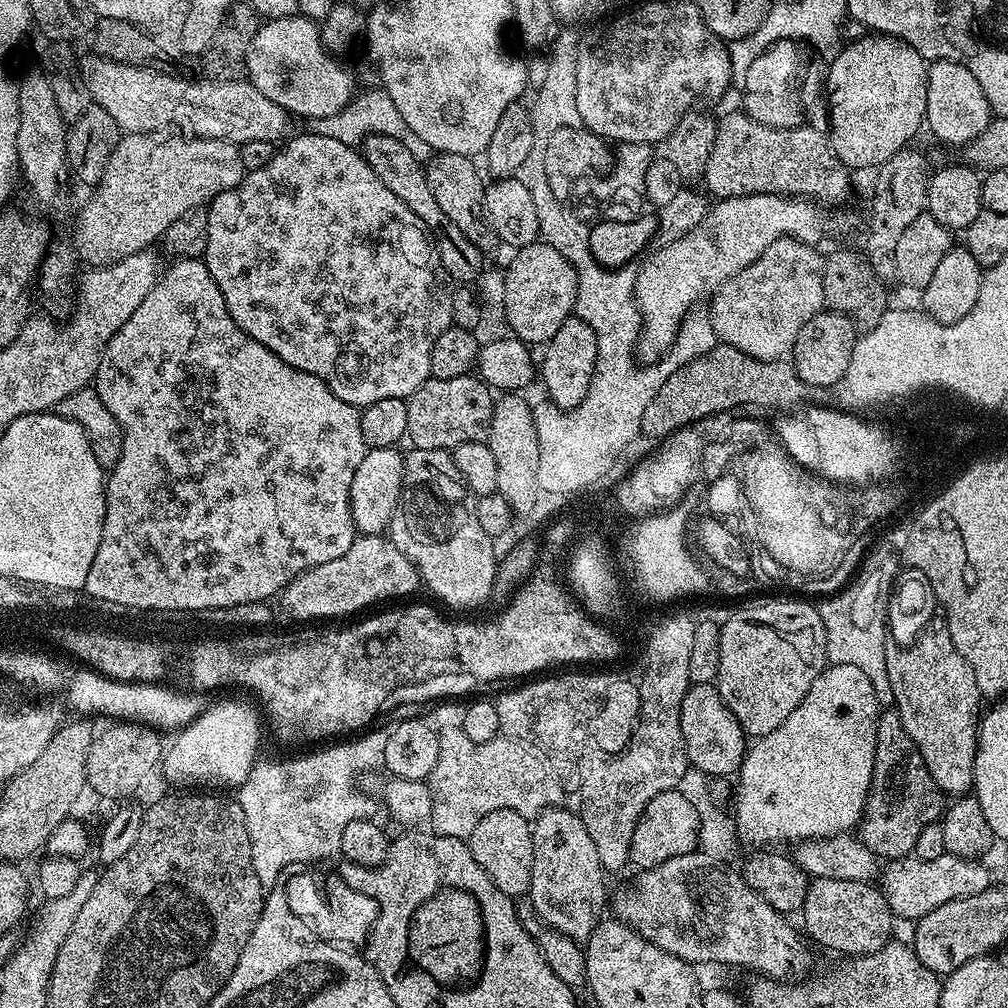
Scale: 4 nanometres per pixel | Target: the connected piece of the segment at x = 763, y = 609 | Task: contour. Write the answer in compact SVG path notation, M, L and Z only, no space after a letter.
M764 600L749 608L740 608L720 624L720 654L716 688L722 694L726 706L738 718L749 737L759 738L778 730L790 714L806 698L806 690L814 686L814 678L826 667L827 632L823 628L820 609L804 600Z

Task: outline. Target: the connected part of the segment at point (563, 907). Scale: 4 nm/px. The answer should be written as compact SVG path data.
M557 806L545 808L532 824L534 838L534 870L530 878L527 895L532 897L534 910L551 928L566 934L571 940L587 942L590 934L600 923L604 912L604 867L598 862L598 850L594 846L594 838L590 838L590 830L581 822L575 811L567 812L567 807Z

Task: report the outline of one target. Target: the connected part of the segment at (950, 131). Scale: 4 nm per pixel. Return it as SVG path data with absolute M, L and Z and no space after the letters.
M933 59L928 66L928 85L926 86L926 121L927 131L932 131L944 144L967 146L977 140L988 125L994 113L986 102L978 78L968 75L966 66L953 60Z

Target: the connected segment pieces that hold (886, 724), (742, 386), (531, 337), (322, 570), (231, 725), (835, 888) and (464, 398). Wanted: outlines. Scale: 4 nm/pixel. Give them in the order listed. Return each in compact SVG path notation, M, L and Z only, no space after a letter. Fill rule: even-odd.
M896 710L881 711L876 720L876 757L872 785L864 814L858 825L858 839L881 861L902 860L916 851L918 834L943 817L946 796L935 784L918 746L903 729Z
M720 342L706 354L674 370L674 374L662 382L658 394L650 398L646 411L642 414L640 436L649 436L655 442L660 442L696 420L720 413L735 413L738 410L736 408L792 410L805 403L803 400L806 394L813 405L829 403L829 389L809 388L802 382L802 378L798 378L791 359L759 360L734 346Z
M528 242L524 249L512 260L512 265L507 266L505 276L505 318L511 335L515 339L524 341L529 346L547 345L550 338L566 322L566 318L573 315L576 307L576 291L578 290L578 278L574 266L566 262L566 258L554 246L543 242Z
M363 534L357 535L356 540L350 546L350 550L346 550L346 554L342 554L342 558L333 558L330 562L322 562L322 566L314 566L310 570L306 570L300 576L295 576L294 579L290 583L288 583L288 587L284 589L282 595L279 597L280 604L284 607L284 612L288 616L293 616L296 620L302 620L298 622L312 622L312 620L317 616L318 619L324 620L327 616L348 616L351 612L360 612L363 613L365 610L363 608L368 608L371 604L376 604L379 600L392 600L395 596L408 596L412 591L417 587L418 589L421 587L422 581L420 579L420 575L416 573L415 566L408 561L408 559L401 554L398 550L398 546L394 546L394 542L388 539L387 535L381 534L379 536L365 536Z
M228 700L225 704L213 703L192 724L186 725L175 733L176 741L167 745L162 757L162 773L172 784L209 784L212 790L239 789L246 782L254 765L258 762L256 751L260 748L260 720L255 707L247 708L244 704L235 704Z
M838 878L813 879L806 890L802 909L807 939L813 945L821 944L832 952L841 952L844 958L874 954L893 939L894 917L883 891L868 882L838 882Z
M469 374L458 378L429 378L413 395L407 397L407 439L412 448L422 450L450 450L462 442L487 441L488 427L494 403L493 389L483 380Z

